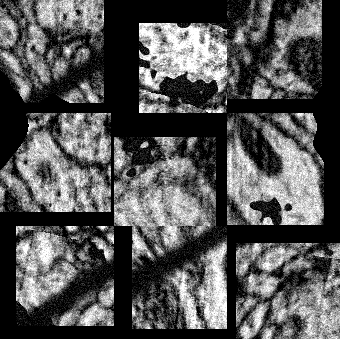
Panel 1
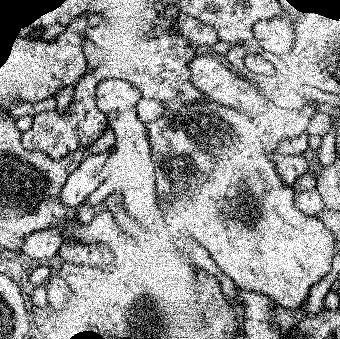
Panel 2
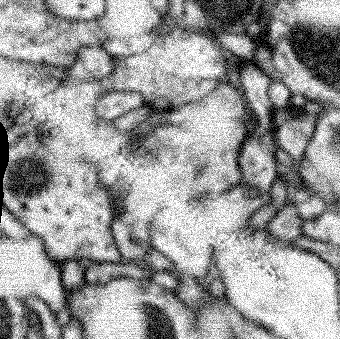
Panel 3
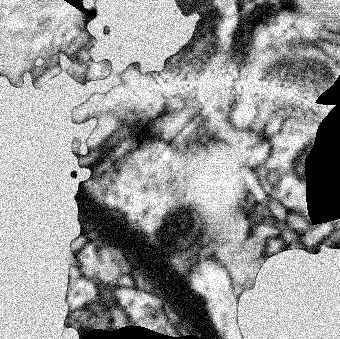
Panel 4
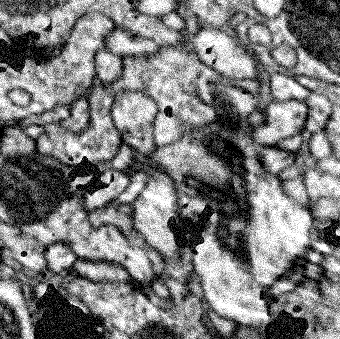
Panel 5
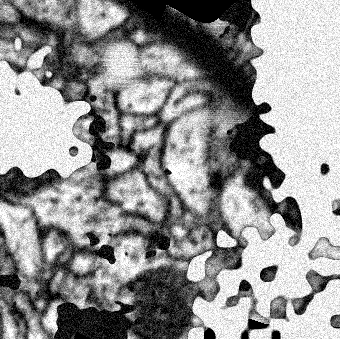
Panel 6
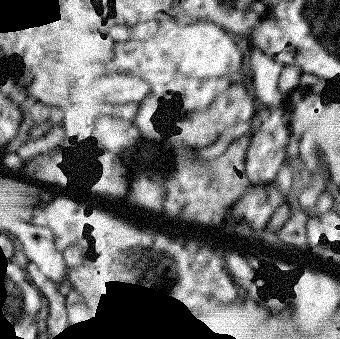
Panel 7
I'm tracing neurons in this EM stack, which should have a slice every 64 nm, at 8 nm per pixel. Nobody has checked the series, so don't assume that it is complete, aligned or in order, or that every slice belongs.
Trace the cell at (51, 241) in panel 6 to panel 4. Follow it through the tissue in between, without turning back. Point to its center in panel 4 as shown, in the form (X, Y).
(88, 258)

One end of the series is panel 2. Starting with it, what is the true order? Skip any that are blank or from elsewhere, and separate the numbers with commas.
2, 5, 6, 7, 3, 1, 4

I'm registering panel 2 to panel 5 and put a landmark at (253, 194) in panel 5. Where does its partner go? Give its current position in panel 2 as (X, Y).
(265, 214)

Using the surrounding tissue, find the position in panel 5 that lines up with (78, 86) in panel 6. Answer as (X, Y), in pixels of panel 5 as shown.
(82, 107)

